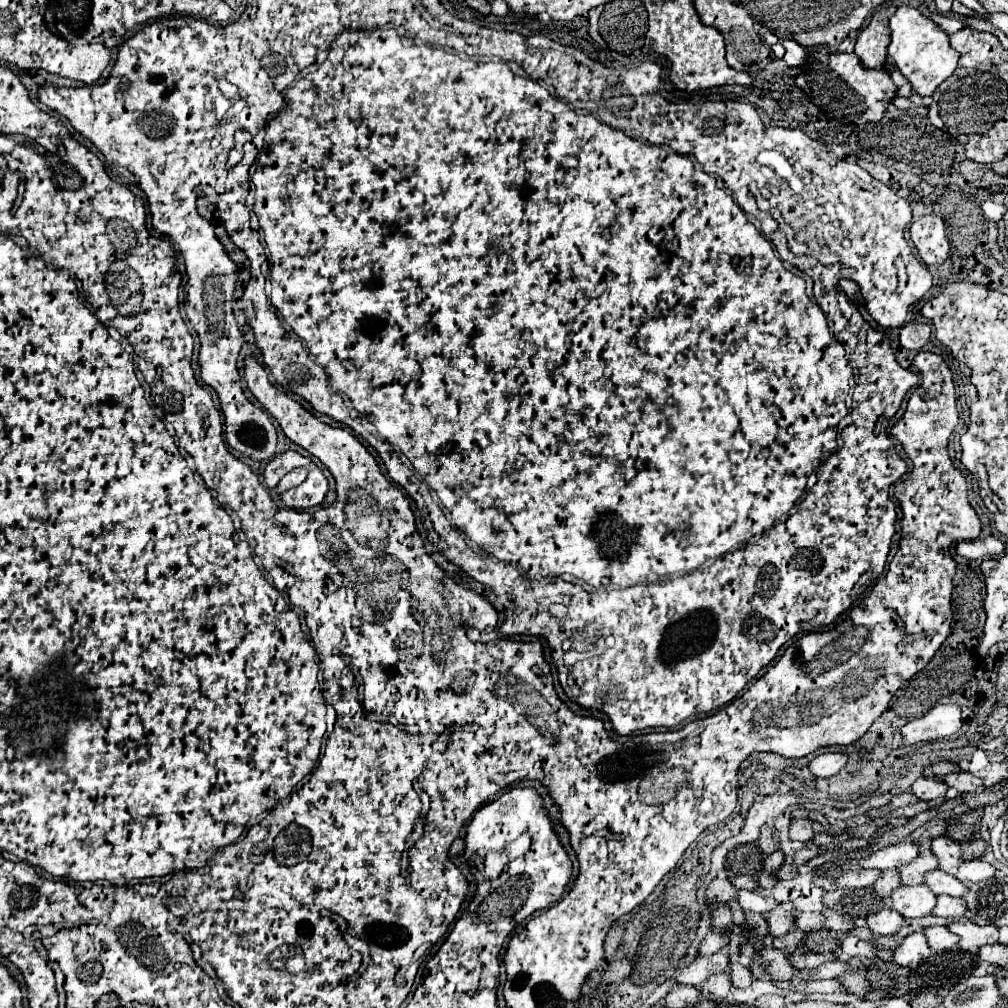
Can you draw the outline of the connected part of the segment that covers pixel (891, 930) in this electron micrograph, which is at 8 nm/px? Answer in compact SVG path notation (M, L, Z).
M884 909L884 911L878 911L870 917L866 917L866 923L872 929L872 933L894 937L898 927L904 923L904 917L900 913L894 913L892 909Z

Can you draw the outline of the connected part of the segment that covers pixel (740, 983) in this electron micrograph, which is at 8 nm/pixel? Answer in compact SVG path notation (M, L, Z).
M730 953L730 961L732 961L730 977L732 977L734 987L748 987L748 985L754 981L754 975L752 975L750 967L744 967L744 965L738 961L738 955L734 955L734 953Z

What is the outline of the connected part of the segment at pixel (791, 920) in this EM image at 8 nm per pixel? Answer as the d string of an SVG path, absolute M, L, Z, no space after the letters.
M780 903L774 913L768 913L768 925L770 925L770 933L774 937L782 937L788 931L794 929L796 925L796 915L794 915L794 905L792 903Z

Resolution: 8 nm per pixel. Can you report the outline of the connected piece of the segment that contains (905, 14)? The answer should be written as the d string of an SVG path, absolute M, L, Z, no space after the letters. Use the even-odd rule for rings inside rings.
M902 5L896 9L896 13L890 17L890 35L892 41L888 45L888 55L894 59L894 65L902 71L902 75L912 83L912 89L918 95L932 95L936 87L958 67L958 51L950 47L948 33L914 7Z

